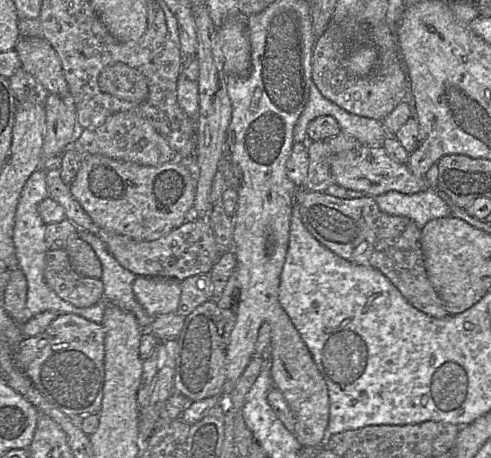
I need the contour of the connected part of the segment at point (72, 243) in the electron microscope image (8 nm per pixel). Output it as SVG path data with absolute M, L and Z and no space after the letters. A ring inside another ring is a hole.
M73 234L67 241L65 251L68 254L73 270L80 276L100 279L102 274L101 263L91 246Z

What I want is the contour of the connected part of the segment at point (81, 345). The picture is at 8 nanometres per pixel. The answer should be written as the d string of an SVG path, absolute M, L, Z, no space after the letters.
M60 314L39 335L25 337L13 348L12 357L15 366L25 374L35 389L66 415L74 426L88 436L96 431L104 386L104 333L101 324L75 314Z

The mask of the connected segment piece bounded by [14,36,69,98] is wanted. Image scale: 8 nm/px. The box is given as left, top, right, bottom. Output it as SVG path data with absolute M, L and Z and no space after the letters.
M42 36L20 37L14 50L20 67L31 74L47 91L69 98L69 88L65 80L60 59Z

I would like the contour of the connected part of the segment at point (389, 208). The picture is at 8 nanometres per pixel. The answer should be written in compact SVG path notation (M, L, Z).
M431 187L415 194L403 194L392 190L374 199L382 212L407 217L420 228L430 220L450 216L453 211L436 189Z

